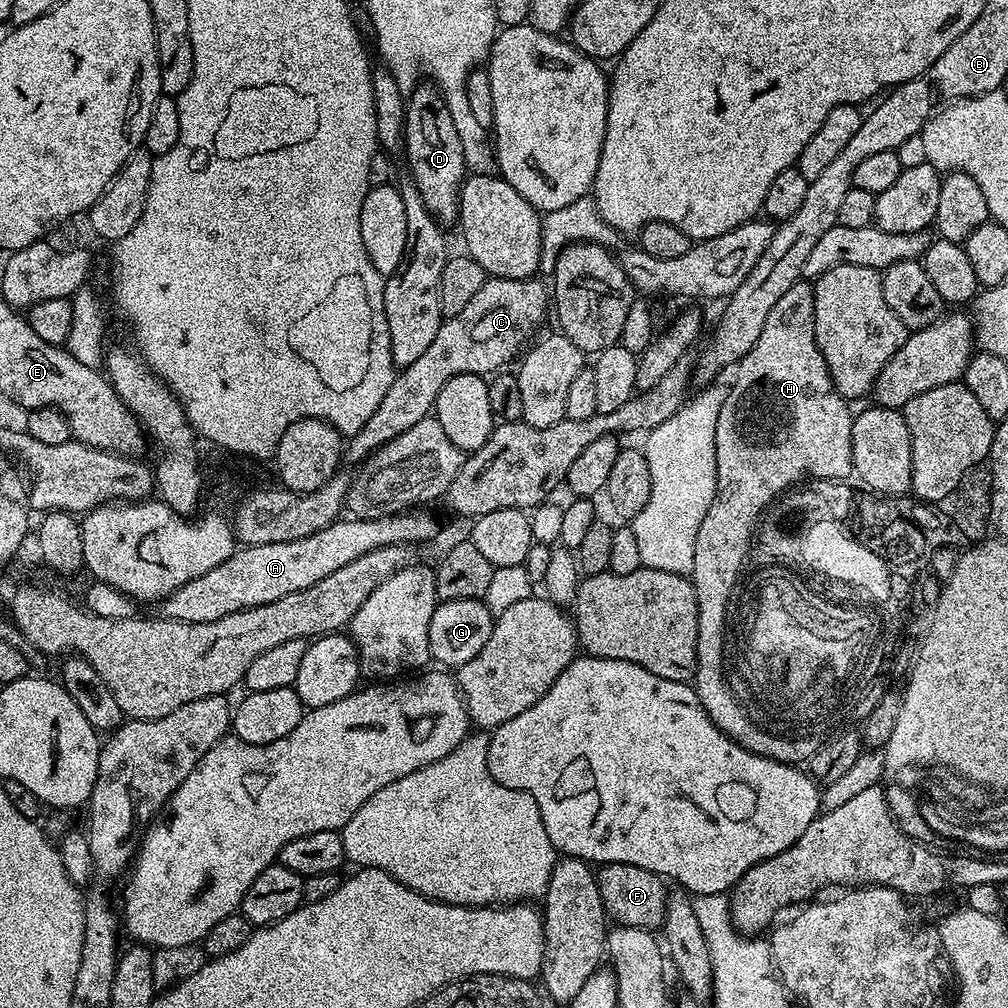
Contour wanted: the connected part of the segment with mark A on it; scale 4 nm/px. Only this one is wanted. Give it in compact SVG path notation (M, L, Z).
M409 510L399 512L397 516L383 516L373 520L341 518L335 524L326 526L326 530L318 530L318 534L310 534L310 538L298 538L294 542L274 542L270 546L244 546L230 558L226 558L226 562L214 566L214 570L206 570L202 578L194 578L194 582L178 586L178 590L174 590L162 601L162 616L163 619L178 622L214 622L238 610L266 606L266 602L278 602L278 598L286 598L286 594L294 594L294 590L306 590L306 586L322 582L322 578L334 574L334 570L342 570L346 562L354 562L354 558L362 558L362 554L370 554L372 550L395 544L415 546L430 539L435 532L436 520L428 510Z

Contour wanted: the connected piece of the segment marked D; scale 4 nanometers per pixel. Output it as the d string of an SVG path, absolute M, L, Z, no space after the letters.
M435 86L424 87L413 88L407 97L402 152L408 155L408 168L412 171L410 180L416 184L426 210L440 222L455 221L460 215L460 186L466 179L462 142L458 142L458 130L454 130L454 118L450 118L450 110L440 89Z

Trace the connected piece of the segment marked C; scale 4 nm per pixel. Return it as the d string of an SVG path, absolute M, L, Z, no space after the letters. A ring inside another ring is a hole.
M488 278L458 314L443 321L428 349L415 362L410 362L410 366L397 371L390 390L386 390L386 398L382 398L382 406L370 416L370 422L358 434L347 437L343 459L359 465L386 446L386 442L398 438L398 434L406 434L410 426L433 415L438 394L450 378L458 378L458 374L487 377L511 365L508 363L512 359L513 363L537 335L536 327L547 312L549 315L550 292L543 279Z

